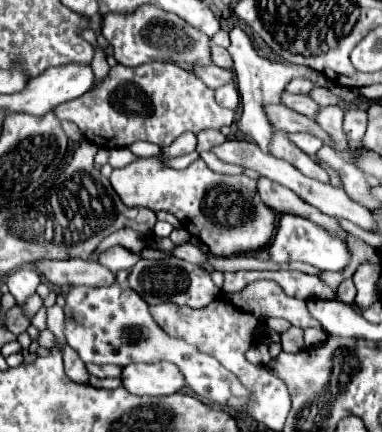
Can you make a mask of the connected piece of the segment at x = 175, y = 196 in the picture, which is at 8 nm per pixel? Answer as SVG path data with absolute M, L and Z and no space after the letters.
M139 158L123 168L115 168L109 180L125 206L145 206L153 212L165 210L175 214L191 236L209 246L213 256L227 258L255 252L269 244L275 230L275 212L261 202L257 180L243 174L217 174L201 158L185 170L167 168L159 158Z

